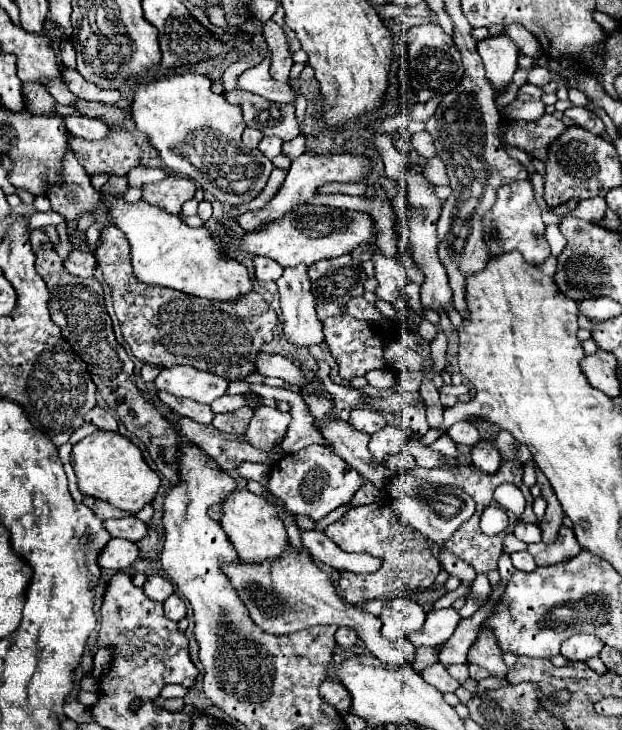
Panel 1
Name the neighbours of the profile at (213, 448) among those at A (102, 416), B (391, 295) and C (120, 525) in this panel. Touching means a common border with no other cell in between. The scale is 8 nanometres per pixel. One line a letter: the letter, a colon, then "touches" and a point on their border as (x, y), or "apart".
A: apart
B: apart
C: apart

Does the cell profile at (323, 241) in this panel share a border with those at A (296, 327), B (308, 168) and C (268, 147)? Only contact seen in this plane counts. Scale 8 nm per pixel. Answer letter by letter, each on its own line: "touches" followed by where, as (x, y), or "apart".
A: touches (296, 265)
B: touches (277, 218)
C: apart

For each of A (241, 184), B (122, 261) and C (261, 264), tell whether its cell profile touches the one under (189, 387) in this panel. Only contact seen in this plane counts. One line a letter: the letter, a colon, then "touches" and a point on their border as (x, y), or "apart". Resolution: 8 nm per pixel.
A: apart
B: touches (199, 369)
C: apart

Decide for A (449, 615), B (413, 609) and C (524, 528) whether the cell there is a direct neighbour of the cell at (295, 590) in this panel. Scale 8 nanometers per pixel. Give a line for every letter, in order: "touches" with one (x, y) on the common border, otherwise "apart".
A: touches (410, 642)
B: touches (385, 636)
C: apart

